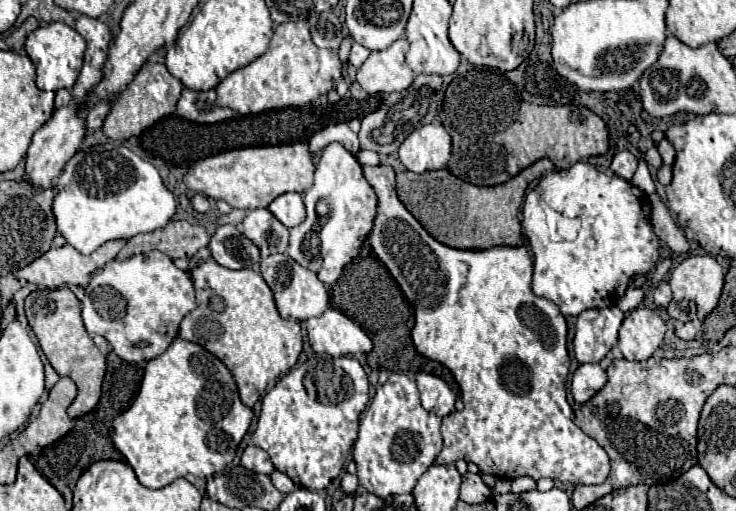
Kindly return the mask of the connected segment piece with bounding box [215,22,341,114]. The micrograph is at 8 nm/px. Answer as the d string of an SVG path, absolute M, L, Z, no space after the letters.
M279 24L273 32L269 50L245 68L235 70L219 82L217 104L233 108L239 114L257 114L287 106L305 106L327 94L341 78L341 62L333 52L313 44L309 24Z

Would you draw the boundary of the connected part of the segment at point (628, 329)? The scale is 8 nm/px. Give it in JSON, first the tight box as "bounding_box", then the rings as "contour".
{"bounding_box":[619,308,665,360],"contour":[[[635,308],[619,328],[619,348],[627,360],[647,360],[661,346],[665,322],[655,310]]]}

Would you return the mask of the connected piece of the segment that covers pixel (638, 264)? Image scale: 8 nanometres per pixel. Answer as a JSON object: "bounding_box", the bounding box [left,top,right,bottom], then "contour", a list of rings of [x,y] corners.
{"bounding_box":[521,161,659,316],"contour":[[[579,161],[569,170],[555,170],[543,176],[525,196],[521,219],[522,233],[533,250],[532,291],[535,296],[555,302],[563,316],[579,316],[583,310],[615,306],[629,282],[653,270],[659,258],[659,238],[649,226],[649,216],[651,204],[643,190],[615,174],[607,176],[599,172],[587,161]]]}

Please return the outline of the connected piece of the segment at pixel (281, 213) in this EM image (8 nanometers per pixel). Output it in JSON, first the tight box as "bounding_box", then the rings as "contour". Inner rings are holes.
{"bounding_box":[269,192,305,228],"contour":[[[287,192],[287,194],[277,196],[269,204],[269,212],[287,228],[293,228],[305,220],[305,204],[303,204],[301,194],[297,192]]]}

